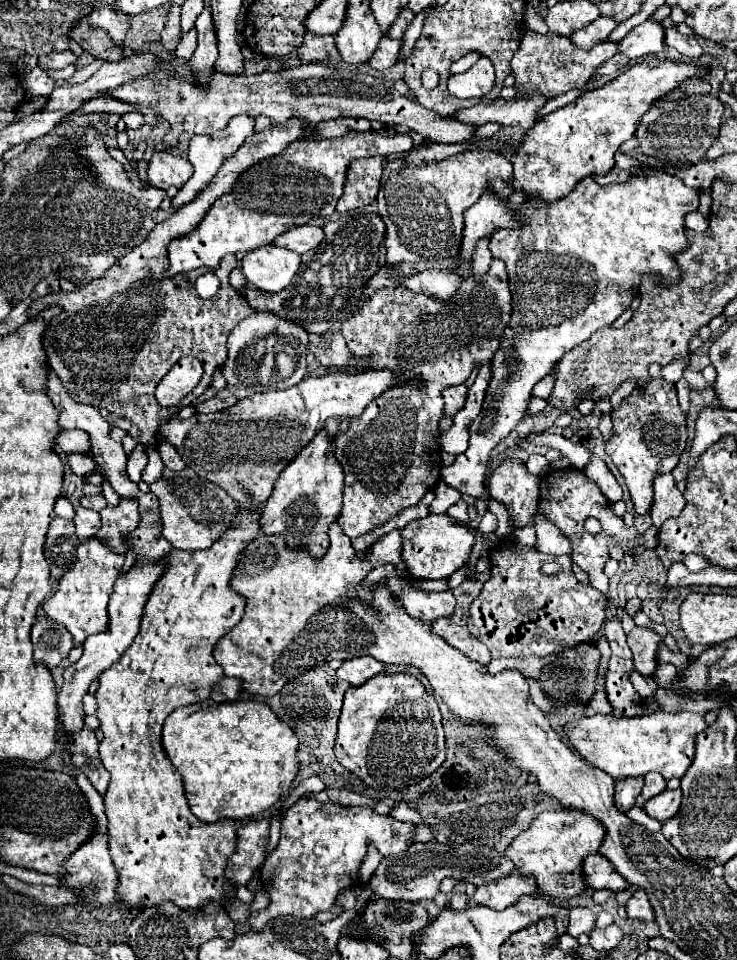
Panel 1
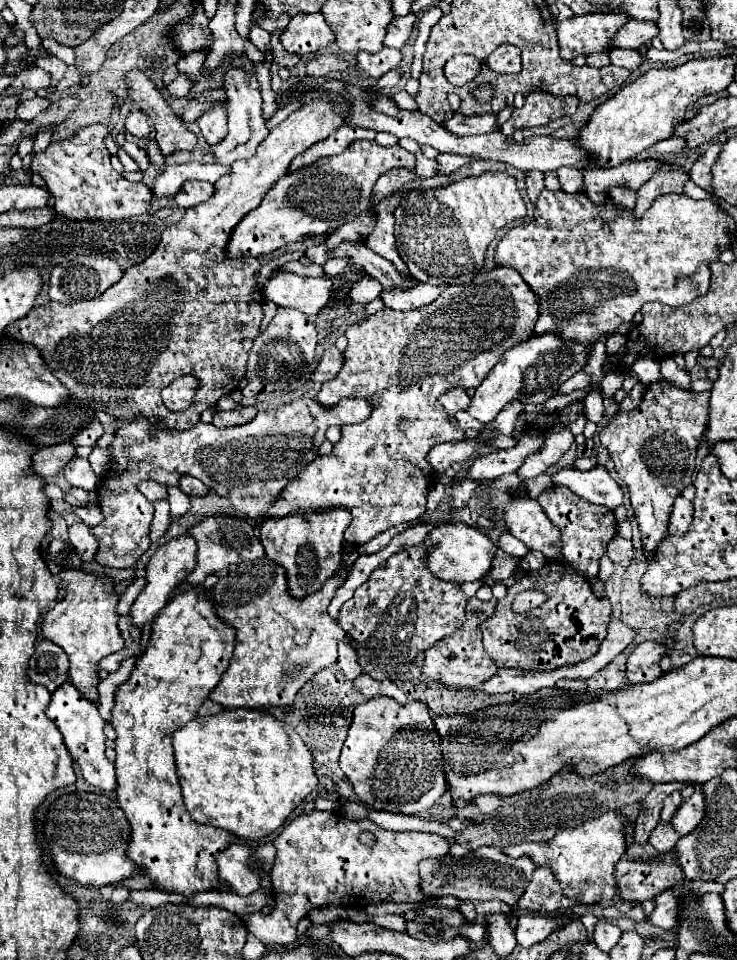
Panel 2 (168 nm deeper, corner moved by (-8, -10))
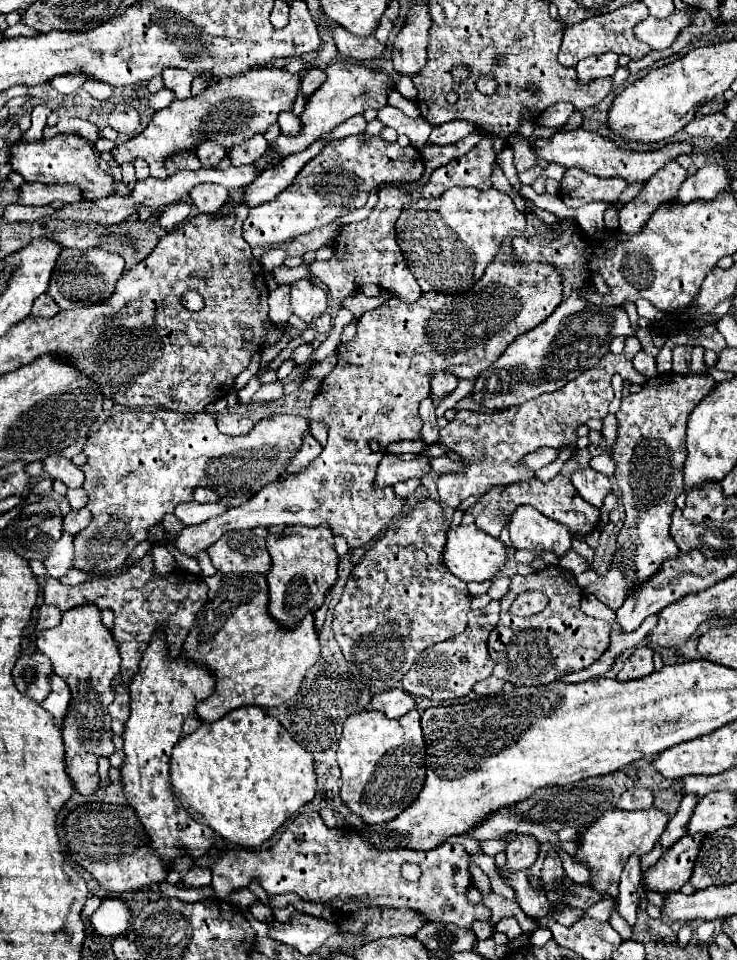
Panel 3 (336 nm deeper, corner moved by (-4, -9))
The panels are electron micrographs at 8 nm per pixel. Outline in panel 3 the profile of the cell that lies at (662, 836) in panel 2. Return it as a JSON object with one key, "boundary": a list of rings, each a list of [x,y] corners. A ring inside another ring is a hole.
{"boundary":[[[658,841],[652,851],[648,851],[646,855],[642,855],[642,871],[644,871],[646,867],[654,865],[654,863],[660,859],[660,855],[662,855],[662,845],[660,845],[660,841]]]}

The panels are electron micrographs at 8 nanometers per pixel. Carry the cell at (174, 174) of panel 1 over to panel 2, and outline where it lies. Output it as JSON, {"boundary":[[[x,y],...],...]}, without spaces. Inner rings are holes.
{"boundary":[[[186,182],[184,188],[174,196],[174,202],[182,208],[192,208],[196,204],[206,202],[214,192],[214,186],[210,182]]]}

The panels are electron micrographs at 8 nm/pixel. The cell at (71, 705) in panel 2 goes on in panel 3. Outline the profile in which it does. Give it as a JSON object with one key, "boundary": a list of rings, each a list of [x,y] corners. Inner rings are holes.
{"boundary":[[[52,675],[52,691],[40,705],[52,715],[54,723],[58,727],[62,727],[62,723],[64,723],[64,719],[68,715],[70,699],[72,699],[70,687],[64,683],[64,679],[60,679],[58,675]]]}

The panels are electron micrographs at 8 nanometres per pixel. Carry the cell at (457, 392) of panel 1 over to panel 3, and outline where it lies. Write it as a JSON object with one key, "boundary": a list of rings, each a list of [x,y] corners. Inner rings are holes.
{"boundary":[[[440,371],[432,377],[432,391],[430,391],[430,397],[432,401],[438,401],[438,399],[444,399],[448,397],[454,389],[458,387],[458,379],[448,373],[448,371]]]}

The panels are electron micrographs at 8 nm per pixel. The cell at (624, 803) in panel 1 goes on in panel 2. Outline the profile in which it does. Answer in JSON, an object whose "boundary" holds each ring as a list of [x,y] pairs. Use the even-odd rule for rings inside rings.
{"boundary":[[[668,782],[668,784],[656,784],[652,788],[652,792],[642,800],[644,808],[640,810],[638,818],[636,818],[636,828],[634,828],[634,842],[636,844],[646,844],[650,832],[658,826],[660,822],[660,804],[662,800],[672,794],[674,790],[682,790],[686,788],[686,782]]]}

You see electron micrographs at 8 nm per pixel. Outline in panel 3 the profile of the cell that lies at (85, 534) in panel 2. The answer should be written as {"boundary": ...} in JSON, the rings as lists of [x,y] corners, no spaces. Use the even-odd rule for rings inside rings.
{"boundary":[[[62,533],[58,543],[52,547],[52,555],[44,561],[48,575],[54,579],[62,579],[74,567],[74,537],[72,533]]]}

